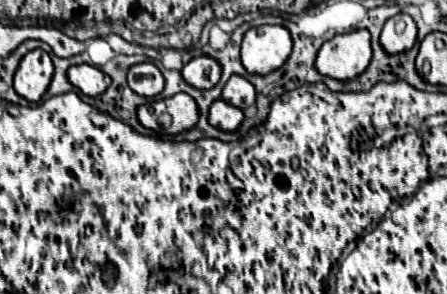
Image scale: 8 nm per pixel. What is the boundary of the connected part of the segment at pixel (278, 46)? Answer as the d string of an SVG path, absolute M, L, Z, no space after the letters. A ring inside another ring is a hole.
M260 25L246 31L242 39L242 65L248 73L266 75L282 67L292 53L290 31L282 25Z

